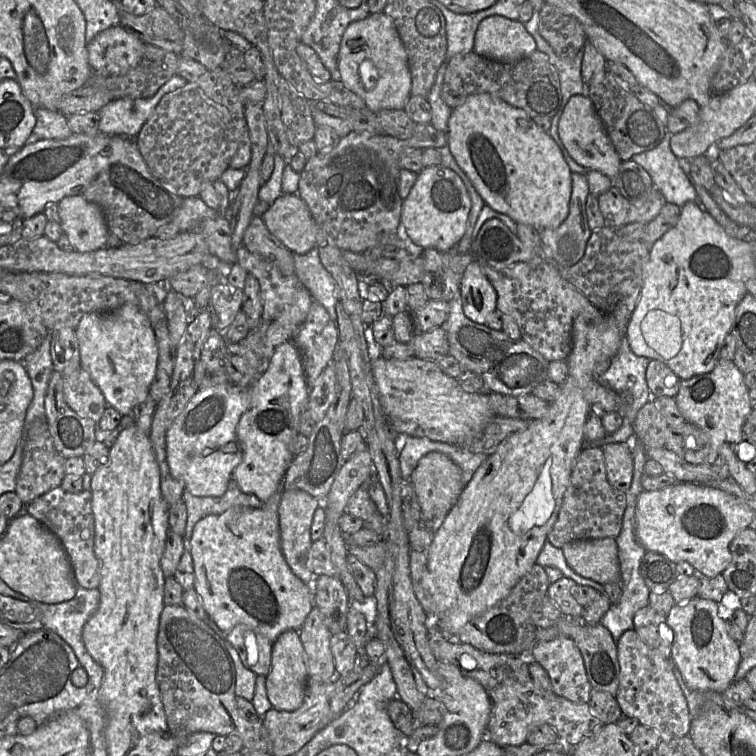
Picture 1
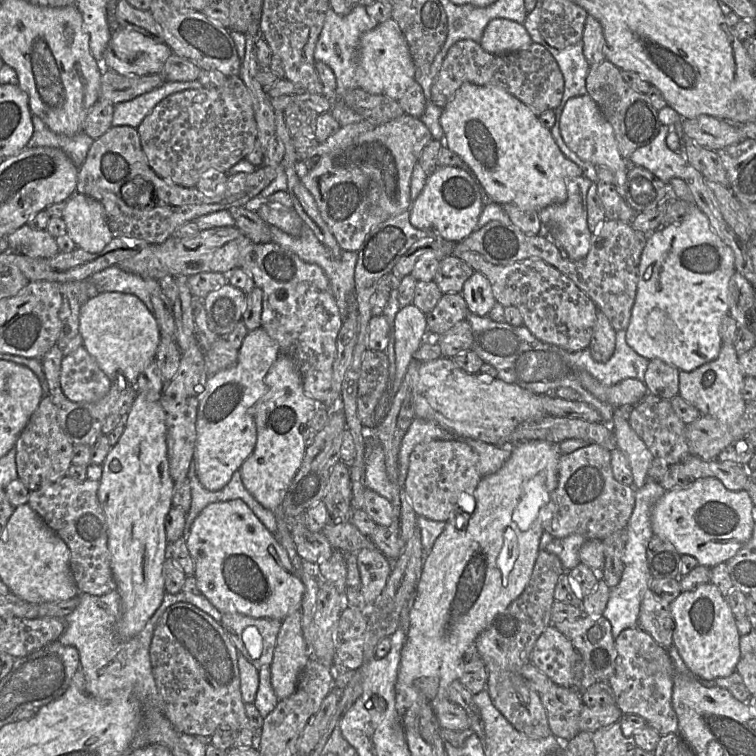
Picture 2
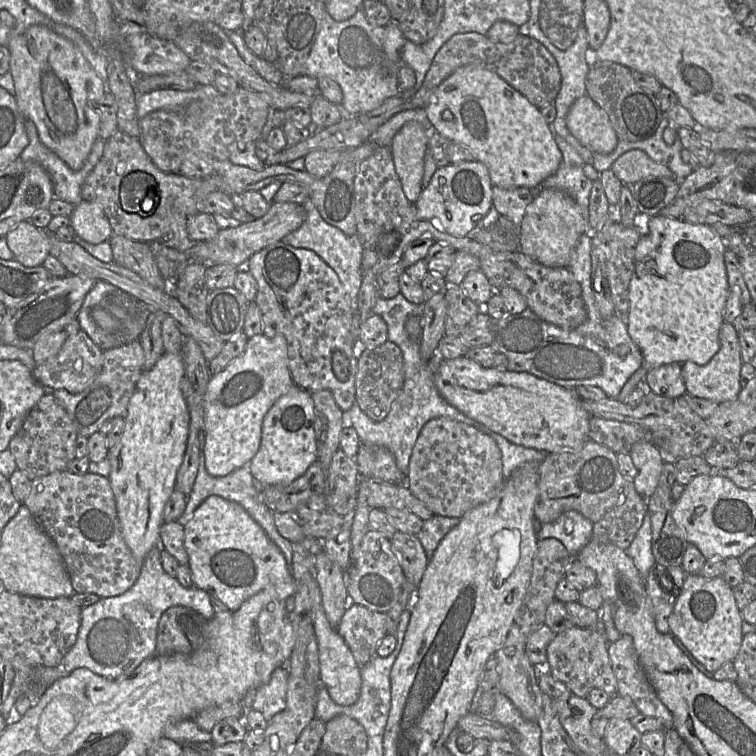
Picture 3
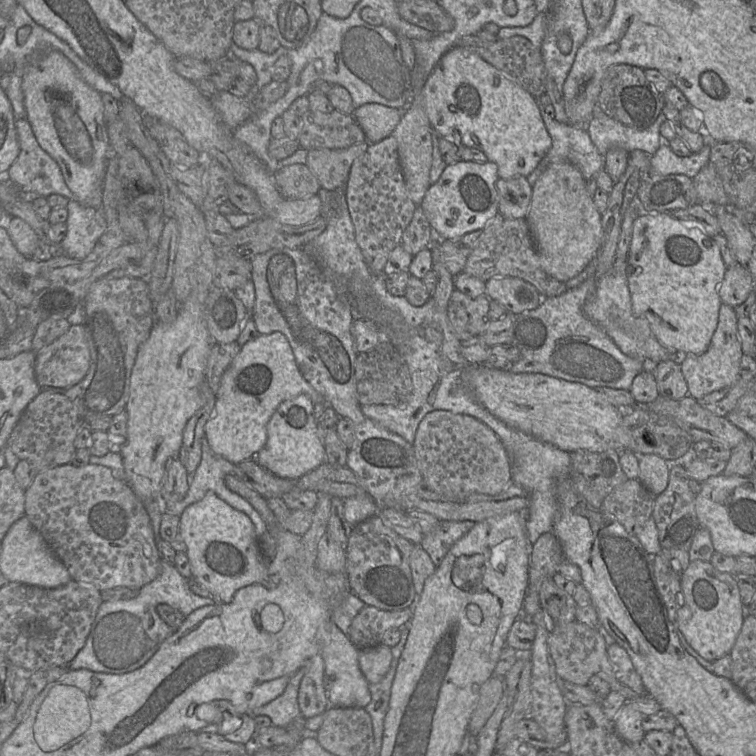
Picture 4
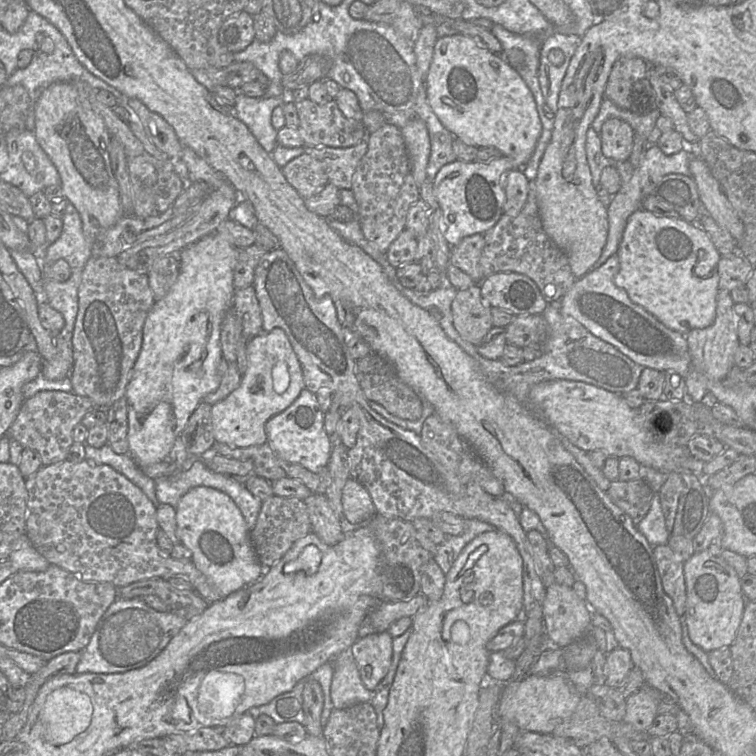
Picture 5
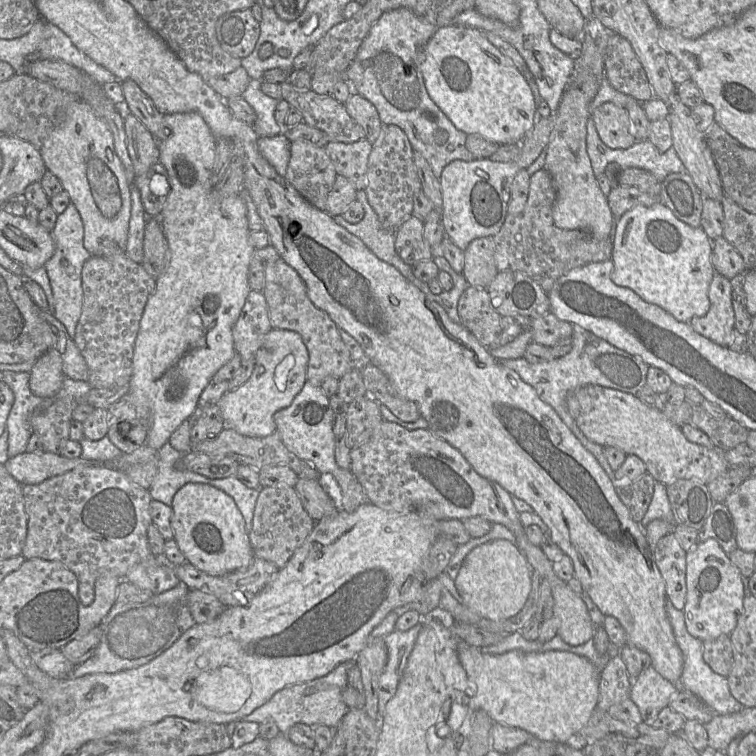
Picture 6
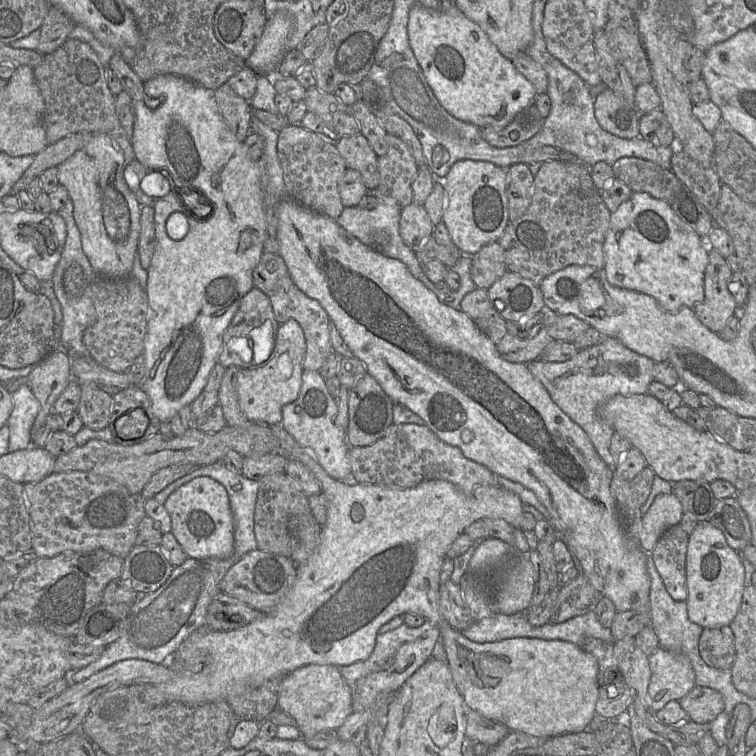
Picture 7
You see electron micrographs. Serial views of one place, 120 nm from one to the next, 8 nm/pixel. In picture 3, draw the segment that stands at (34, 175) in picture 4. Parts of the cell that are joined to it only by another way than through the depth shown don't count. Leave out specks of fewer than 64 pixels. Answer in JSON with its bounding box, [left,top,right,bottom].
[20,119,106,205]

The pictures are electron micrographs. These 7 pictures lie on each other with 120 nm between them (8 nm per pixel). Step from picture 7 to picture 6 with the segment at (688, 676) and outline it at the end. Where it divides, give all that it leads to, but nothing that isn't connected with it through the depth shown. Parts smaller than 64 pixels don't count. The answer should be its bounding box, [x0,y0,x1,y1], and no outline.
[629,665,677,725]

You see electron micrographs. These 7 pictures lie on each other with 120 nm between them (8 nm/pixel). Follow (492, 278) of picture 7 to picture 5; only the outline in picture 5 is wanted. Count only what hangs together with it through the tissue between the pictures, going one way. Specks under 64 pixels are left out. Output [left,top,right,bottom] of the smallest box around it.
[451,233,485,284]

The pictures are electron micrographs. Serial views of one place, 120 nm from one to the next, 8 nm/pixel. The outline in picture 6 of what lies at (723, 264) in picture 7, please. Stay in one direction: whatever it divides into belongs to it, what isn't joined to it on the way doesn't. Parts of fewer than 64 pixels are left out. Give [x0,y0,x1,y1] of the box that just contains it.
[688,272,735,347]

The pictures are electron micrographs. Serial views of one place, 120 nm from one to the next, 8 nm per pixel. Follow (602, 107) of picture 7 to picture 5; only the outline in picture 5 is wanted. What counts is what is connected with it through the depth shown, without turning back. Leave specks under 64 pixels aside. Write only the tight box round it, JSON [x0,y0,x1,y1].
[602,118,634,161]

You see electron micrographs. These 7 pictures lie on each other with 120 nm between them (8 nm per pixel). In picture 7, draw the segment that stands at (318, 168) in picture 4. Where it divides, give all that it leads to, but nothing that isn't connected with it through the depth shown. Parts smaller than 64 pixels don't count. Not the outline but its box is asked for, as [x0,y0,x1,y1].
[336,133,380,189]

